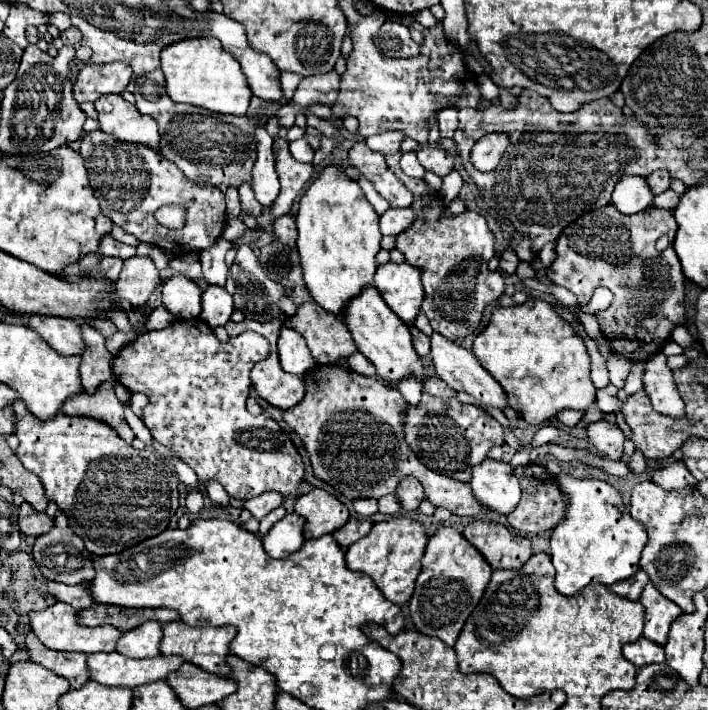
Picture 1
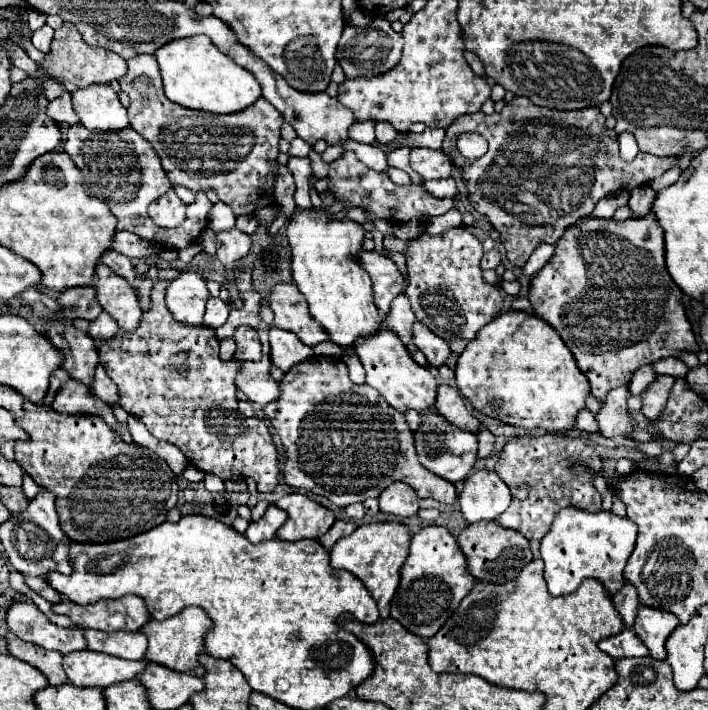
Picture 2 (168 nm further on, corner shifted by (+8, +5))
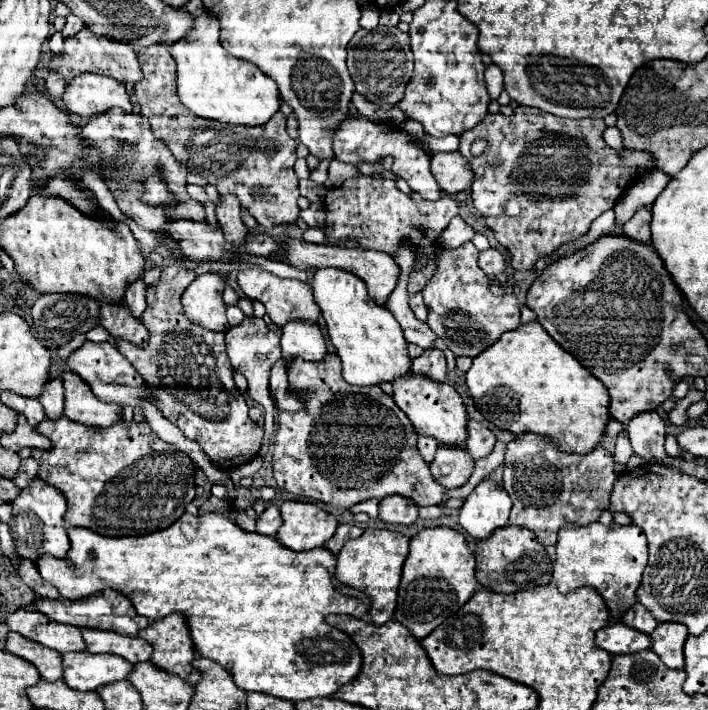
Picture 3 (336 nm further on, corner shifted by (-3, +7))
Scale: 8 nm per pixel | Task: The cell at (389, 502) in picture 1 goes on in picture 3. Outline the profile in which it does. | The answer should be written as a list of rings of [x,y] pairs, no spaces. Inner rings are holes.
[[[365,500],[361,504],[355,504],[355,508],[351,508],[353,514],[357,512],[365,512],[369,514],[369,518],[377,518],[379,516],[379,502],[377,500]]]

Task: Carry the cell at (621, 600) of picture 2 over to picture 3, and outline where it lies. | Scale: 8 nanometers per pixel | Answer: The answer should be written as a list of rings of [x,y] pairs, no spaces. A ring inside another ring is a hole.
[[[635,602],[623,616],[621,616],[621,622],[635,628],[635,630],[641,630],[641,632],[647,632],[651,634],[657,626],[657,620],[651,616],[651,612],[647,612],[647,608],[643,608],[641,602]]]

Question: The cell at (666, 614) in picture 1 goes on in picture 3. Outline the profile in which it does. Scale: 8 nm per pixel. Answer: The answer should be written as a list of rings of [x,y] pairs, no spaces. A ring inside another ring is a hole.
[[[661,622],[651,634],[653,640],[653,652],[667,664],[667,668],[683,668],[683,644],[687,640],[689,632],[685,624],[677,622]]]

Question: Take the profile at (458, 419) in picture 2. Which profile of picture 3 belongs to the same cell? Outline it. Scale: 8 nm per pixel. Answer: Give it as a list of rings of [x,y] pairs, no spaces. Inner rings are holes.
[[[473,418],[467,420],[467,440],[465,440],[465,446],[467,446],[467,450],[471,452],[471,456],[475,460],[487,456],[493,450],[495,442],[497,442],[497,438],[495,438],[495,434],[489,428],[485,428],[481,422],[477,422]]]

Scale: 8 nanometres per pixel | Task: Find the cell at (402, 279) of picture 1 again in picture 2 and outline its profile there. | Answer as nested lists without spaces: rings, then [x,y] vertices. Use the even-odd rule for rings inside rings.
[[[360,250],[360,266],[364,266],[374,284],[376,308],[380,314],[388,314],[390,302],[402,292],[404,286],[404,278],[400,276],[396,264],[386,254]]]

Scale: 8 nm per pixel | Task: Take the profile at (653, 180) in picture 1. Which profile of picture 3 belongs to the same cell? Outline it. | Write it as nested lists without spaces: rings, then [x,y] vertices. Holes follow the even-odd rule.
[[[641,206],[635,212],[635,216],[623,226],[623,230],[627,236],[631,236],[639,242],[649,242],[651,240],[649,224],[651,224],[651,206]]]

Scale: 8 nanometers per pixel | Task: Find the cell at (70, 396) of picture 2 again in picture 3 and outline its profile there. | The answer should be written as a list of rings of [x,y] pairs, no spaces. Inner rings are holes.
[[[65,370],[61,378],[65,384],[65,416],[67,418],[87,426],[99,426],[99,428],[107,428],[123,420],[121,406],[107,404],[95,398],[91,388],[85,384],[85,380],[81,380],[69,370]]]

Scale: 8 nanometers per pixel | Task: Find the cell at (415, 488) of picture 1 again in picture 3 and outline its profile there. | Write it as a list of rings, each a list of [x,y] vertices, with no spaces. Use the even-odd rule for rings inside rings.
[[[387,496],[379,502],[379,520],[389,524],[413,524],[419,518],[419,506],[405,496]]]

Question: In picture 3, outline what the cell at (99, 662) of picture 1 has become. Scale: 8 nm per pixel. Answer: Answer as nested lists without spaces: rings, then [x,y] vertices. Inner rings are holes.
[[[87,650],[63,654],[63,666],[63,680],[73,690],[95,690],[99,686],[125,680],[133,672],[133,664],[121,656],[91,654]]]

